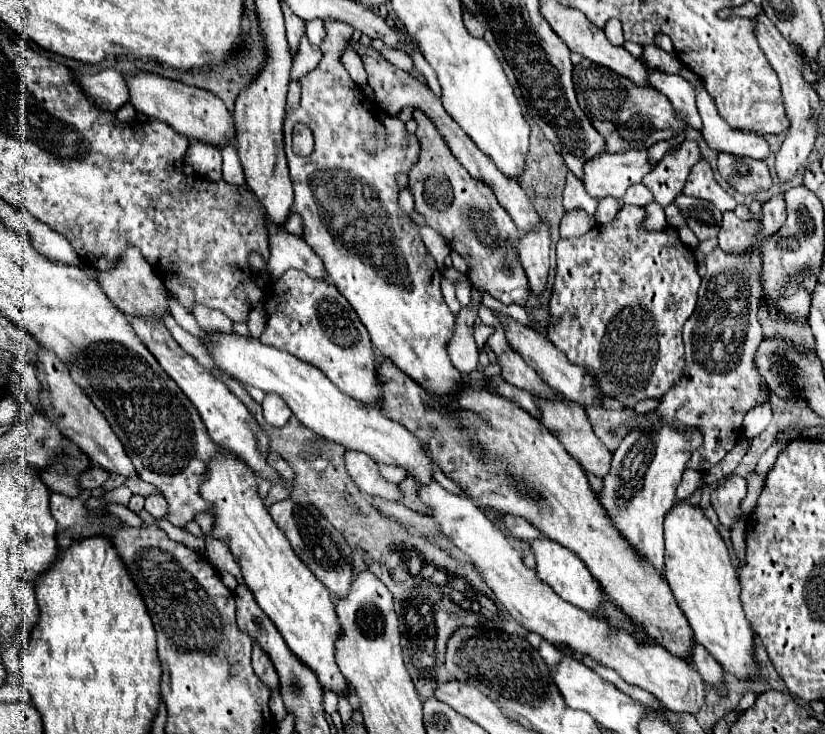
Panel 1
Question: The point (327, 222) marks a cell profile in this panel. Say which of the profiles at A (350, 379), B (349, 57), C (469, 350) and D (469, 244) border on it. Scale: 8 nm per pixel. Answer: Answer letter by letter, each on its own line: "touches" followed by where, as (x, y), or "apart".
A: touches (357, 315)
B: touches (347, 71)
C: touches (447, 350)
D: touches (419, 152)

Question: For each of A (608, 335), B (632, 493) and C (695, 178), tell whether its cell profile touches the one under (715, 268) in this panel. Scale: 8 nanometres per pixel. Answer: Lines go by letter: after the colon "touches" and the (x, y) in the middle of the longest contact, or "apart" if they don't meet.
A: touches (683, 340)
B: touches (682, 427)
C: apart

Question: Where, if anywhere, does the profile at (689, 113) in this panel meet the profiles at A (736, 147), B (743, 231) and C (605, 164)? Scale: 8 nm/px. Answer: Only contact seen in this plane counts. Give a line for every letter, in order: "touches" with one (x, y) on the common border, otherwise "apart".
A: touches (697, 108)
B: apart
C: apart

